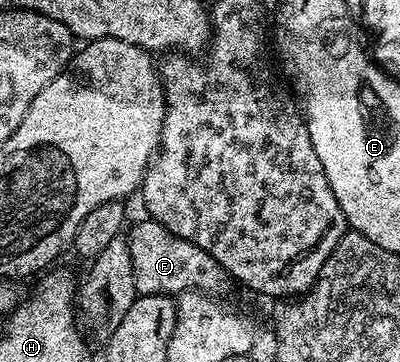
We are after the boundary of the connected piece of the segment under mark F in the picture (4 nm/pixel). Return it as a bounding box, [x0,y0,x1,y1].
[128,219,228,295]

